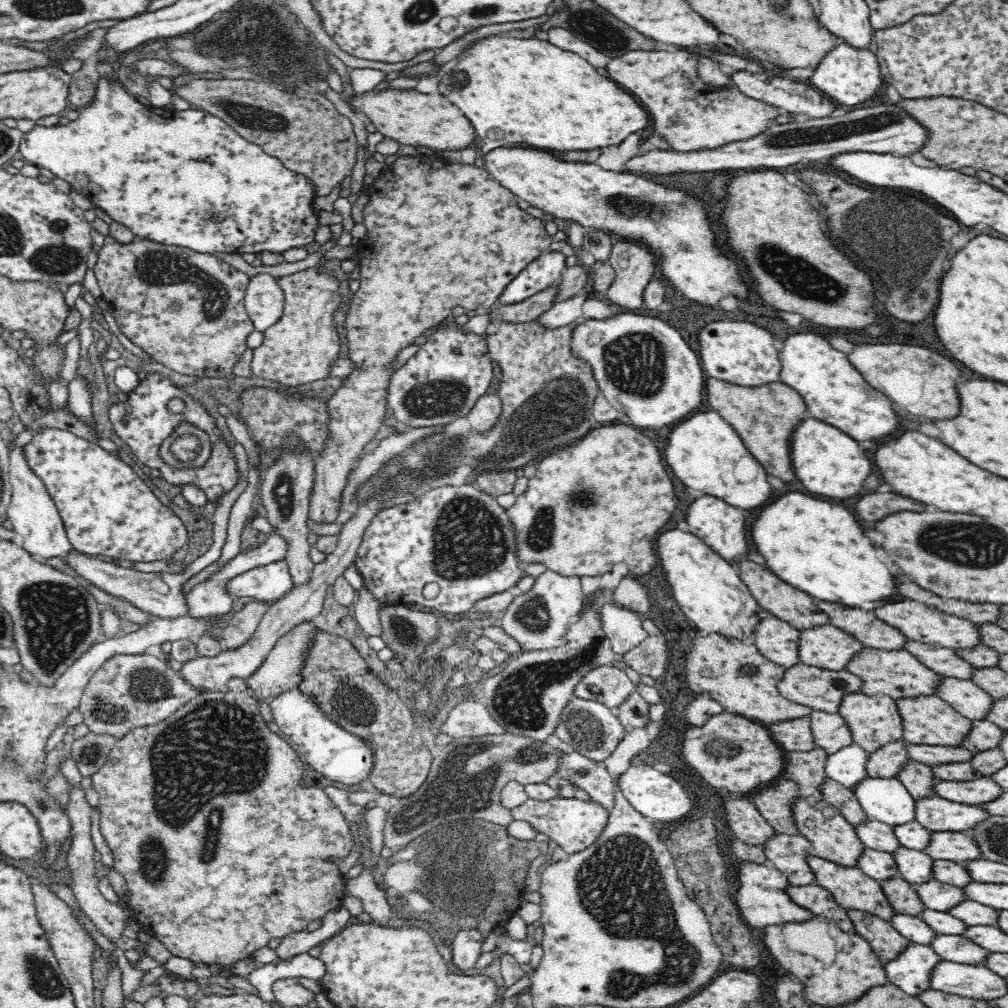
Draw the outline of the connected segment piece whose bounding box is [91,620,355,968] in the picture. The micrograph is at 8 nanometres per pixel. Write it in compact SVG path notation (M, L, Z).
M312 620L300 622L281 636L260 668L245 679L249 684L247 691L229 690L219 693L204 689L196 698L175 710L157 725L129 730L124 738L118 739L114 744L102 768L92 774L91 786L99 794L100 832L111 848L113 867L126 879L125 902L129 915L137 921L140 930L154 935L173 956L186 958L192 962L218 964L230 968L237 961L250 958L258 948L266 947L272 938L282 938L290 933L302 932L312 920L320 920L334 909L343 906L343 900L346 898L346 876L340 873L336 858L344 860L354 846L355 841L350 825L324 790L317 786L308 790L302 786L305 767L296 755L297 752L270 730L258 709L260 700L268 701L303 681L301 670L304 668L304 661L313 645L316 632L318 628Z

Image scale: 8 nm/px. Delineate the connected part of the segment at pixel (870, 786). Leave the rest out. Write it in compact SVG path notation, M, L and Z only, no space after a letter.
M868 777L853 791L870 820L893 827L916 821L917 800L900 779Z

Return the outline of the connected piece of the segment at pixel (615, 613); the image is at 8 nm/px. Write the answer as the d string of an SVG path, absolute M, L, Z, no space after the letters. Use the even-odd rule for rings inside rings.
M617 604L602 606L601 621L615 654L626 654L649 637L638 614Z

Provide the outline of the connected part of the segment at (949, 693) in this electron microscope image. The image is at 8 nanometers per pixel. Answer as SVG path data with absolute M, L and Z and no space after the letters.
M943 677L937 695L971 721L986 719L994 702L994 698L972 679L956 677Z

